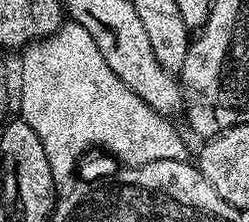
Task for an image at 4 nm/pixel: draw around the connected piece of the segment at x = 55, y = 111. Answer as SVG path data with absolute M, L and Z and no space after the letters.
M77 22L63 23L48 38L29 43L21 54L18 114L38 134L54 182L66 180L78 152L94 142L110 146L129 162L138 162L140 156L143 163L144 160L162 156L176 158L181 162L189 159L188 148L179 132L169 124L171 121L165 115L154 112L136 92L132 92L114 75L114 70L106 63L106 58L98 50L94 38Z

